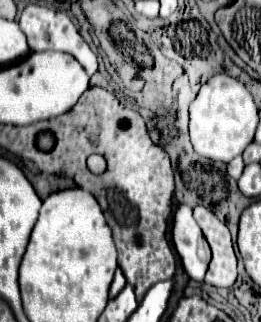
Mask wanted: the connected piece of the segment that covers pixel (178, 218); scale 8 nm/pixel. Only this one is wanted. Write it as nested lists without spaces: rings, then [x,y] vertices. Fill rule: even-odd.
[[[180,203],[172,221],[172,243],[182,261],[182,267],[194,281],[204,281],[204,273],[211,261],[211,249],[202,235],[202,229],[192,217],[192,207]]]

